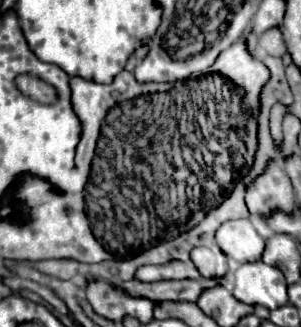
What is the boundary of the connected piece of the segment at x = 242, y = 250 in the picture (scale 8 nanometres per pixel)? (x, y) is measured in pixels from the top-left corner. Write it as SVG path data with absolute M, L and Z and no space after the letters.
M231 220L217 230L219 248L235 262L257 262L263 256L265 240L251 220Z

